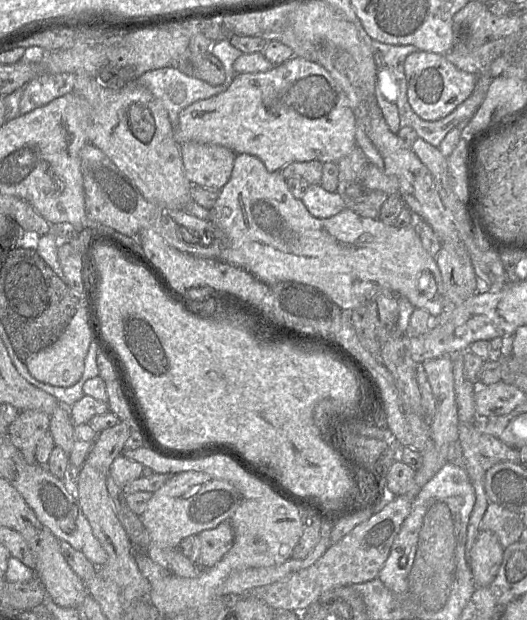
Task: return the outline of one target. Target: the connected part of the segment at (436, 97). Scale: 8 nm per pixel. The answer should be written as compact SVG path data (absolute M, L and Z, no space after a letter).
M426 51L409 54L404 62L404 70L409 104L426 121L436 121L449 115L472 95L478 80L477 75L458 69L444 54Z

